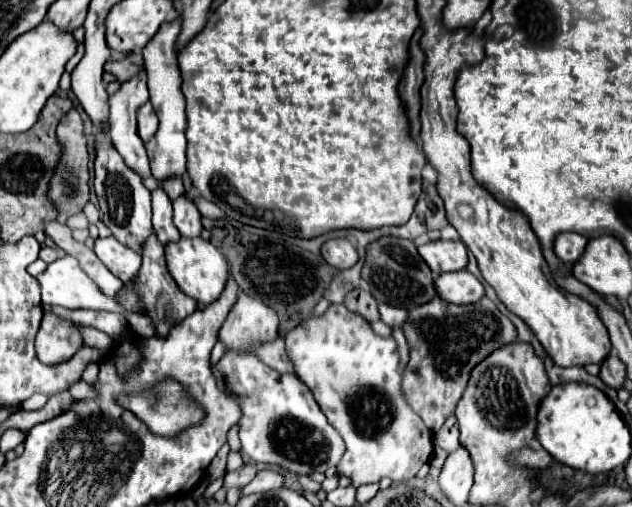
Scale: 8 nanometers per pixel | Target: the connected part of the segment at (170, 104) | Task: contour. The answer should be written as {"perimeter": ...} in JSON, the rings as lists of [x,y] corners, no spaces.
{"perimeter":[[[180,19],[172,23],[164,23],[160,31],[154,35],[154,39],[144,47],[144,67],[148,75],[148,91],[150,91],[150,103],[160,119],[158,133],[146,143],[146,151],[150,157],[150,169],[152,175],[158,181],[164,181],[174,175],[186,173],[186,111],[184,111],[184,95],[182,95],[182,75],[176,61],[174,41],[178,37]]]}

